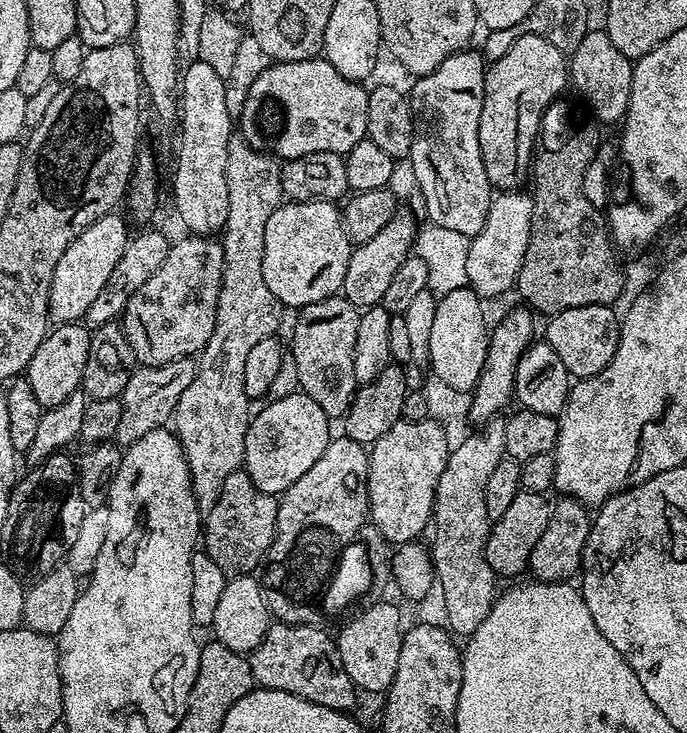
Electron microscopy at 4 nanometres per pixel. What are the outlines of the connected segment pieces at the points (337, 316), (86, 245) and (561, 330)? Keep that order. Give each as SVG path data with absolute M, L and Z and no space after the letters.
M341 294L299 309L292 328L290 358L298 366L299 391L305 392L330 418L342 418L358 387L354 374L354 341L358 339L360 312Z
M116 212L98 218L98 222L94 222L94 226L86 226L86 230L66 246L66 254L58 258L58 266L54 266L54 278L50 282L48 303L48 315L56 324L80 322L87 317L94 298L98 298L110 274L114 274L114 266L118 266L118 258L122 258L122 250L126 250L128 245L129 221L125 220Z
M599 304L598 306L574 306L570 310L562 310L551 317L548 324L546 343L552 347L554 354L562 358L562 366L566 366L569 377L587 378L596 376L614 358L614 350L618 350L621 317L616 316L615 307Z

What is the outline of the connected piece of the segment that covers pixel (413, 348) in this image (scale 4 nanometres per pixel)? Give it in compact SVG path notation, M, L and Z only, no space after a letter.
M429 223L428 228L421 227L416 233L415 238L415 255L426 262L428 271L427 290L418 294L414 302L402 315L406 318L406 327L410 333L410 354L412 355L412 364L418 366L429 363L428 355L430 354L430 330L433 329L433 319L437 298L450 294L452 290L468 287L468 275L466 274L466 254L470 254L472 241L466 234L458 234L458 230L446 230L446 226L438 226Z

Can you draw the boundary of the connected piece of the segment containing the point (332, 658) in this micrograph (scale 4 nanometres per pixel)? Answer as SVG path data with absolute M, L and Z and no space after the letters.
M269 623L266 638L248 656L252 667L253 681L261 688L282 690L286 694L294 694L298 698L306 698L310 702L318 702L318 706L330 706L330 710L351 713L356 704L358 689L350 682L350 674L342 667L342 654L338 654L335 639L323 632L323 627L311 624Z

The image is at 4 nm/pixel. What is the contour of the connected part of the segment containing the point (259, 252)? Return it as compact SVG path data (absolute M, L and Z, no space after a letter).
M233 138L226 150L228 213L222 233L224 273L218 294L218 314L214 322L214 334L210 334L210 342L206 342L204 351L199 353L194 382L190 382L186 390L182 390L182 398L178 398L174 413L174 431L186 454L196 504L202 510L210 509L214 506L214 502L218 502L222 494L222 482L226 482L230 474L241 471L244 466L246 430L250 419L250 411L248 412L250 401L245 385L246 358L251 348L257 342L262 342L262 338L270 338L281 331L279 328L282 305L278 298L274 298L274 294L270 294L266 278L262 278L262 256L266 250L266 222L270 219L270 214L274 214L274 210L279 208L285 199L281 167L281 161L277 157L267 152L259 152L249 146L243 138Z

